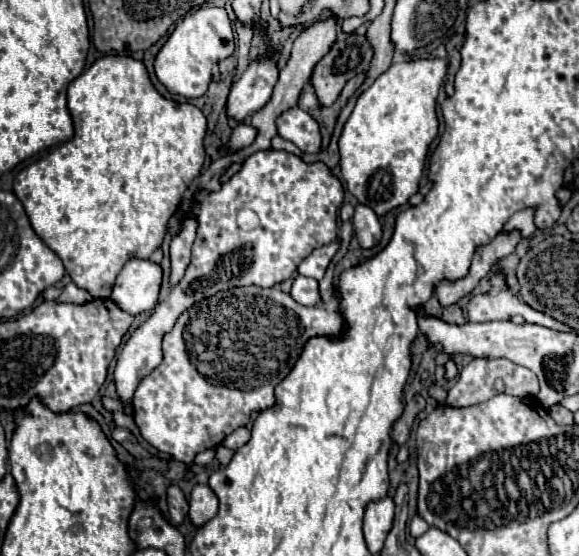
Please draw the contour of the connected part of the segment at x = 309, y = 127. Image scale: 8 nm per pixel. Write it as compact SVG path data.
M297 106L283 112L277 118L277 130L279 130L279 136L293 142L303 152L313 154L313 152L319 152L319 148L321 148L319 124L311 118L311 114L307 114L305 110L301 110Z

